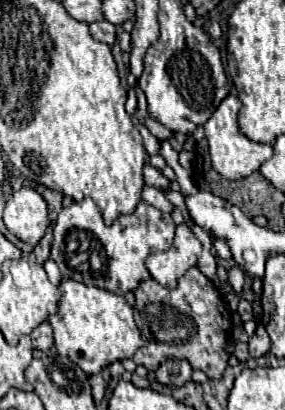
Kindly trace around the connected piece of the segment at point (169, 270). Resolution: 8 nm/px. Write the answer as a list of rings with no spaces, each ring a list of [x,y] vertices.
[[[182,222],[176,228],[174,244],[164,252],[150,254],[146,258],[146,268],[156,282],[160,282],[162,286],[174,288],[176,280],[188,268],[196,266],[200,252],[202,252],[202,242],[194,236],[190,226],[186,222]]]

